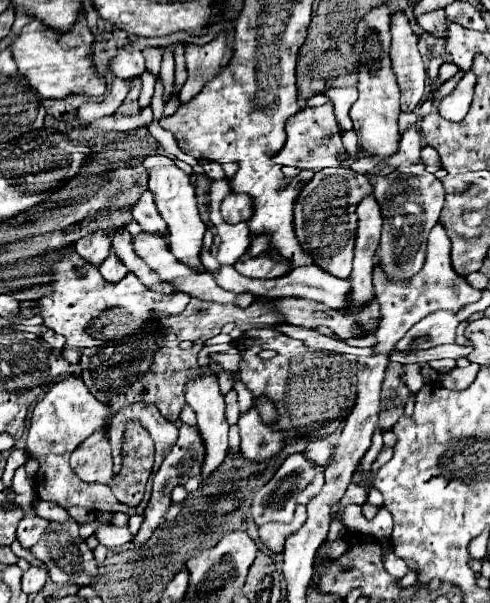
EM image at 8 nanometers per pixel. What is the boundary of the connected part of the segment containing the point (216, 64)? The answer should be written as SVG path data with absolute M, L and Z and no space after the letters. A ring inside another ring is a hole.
M219 31L213 41L205 45L195 45L187 43L185 45L185 59L187 59L187 73L189 79L179 91L181 103L189 101L191 95L197 95L199 89L221 71L221 59L227 47L227 33Z

